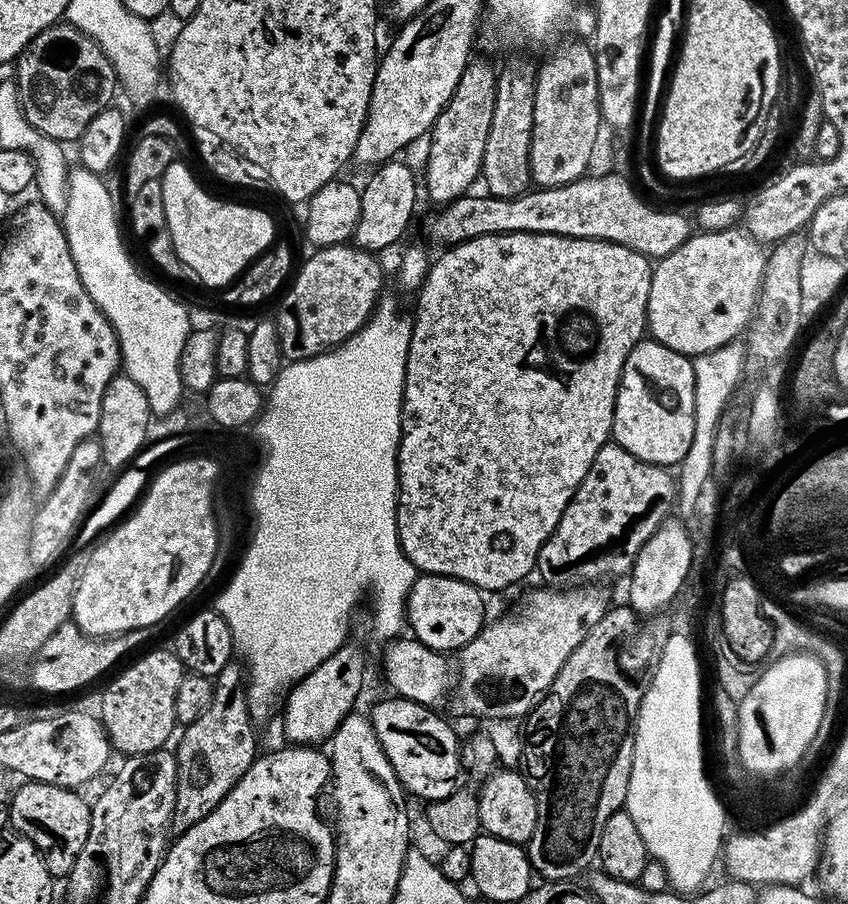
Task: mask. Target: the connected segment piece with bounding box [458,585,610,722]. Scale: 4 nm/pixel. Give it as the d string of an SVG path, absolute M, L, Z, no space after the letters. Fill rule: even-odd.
M599 585L567 589L554 589L550 586L540 588L521 598L517 612L508 612L493 624L492 621L485 623L484 629L474 640L460 649L458 688L460 684L460 704L466 711L473 712L476 716L489 716L489 721L492 722L511 722L515 716L523 717L531 713L534 705L554 682L554 678L558 678L562 666L566 666L570 654L578 650L578 646L587 638L588 631L602 622L610 607L608 594L603 589L605 587Z

